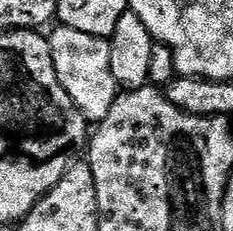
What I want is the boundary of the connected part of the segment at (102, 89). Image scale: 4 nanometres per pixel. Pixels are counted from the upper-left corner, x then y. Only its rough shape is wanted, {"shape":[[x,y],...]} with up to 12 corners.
{"shape":[[57,26],[54,73],[89,124],[118,94],[108,39]]}

